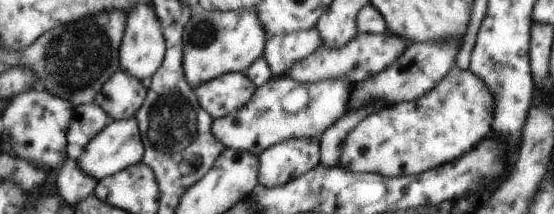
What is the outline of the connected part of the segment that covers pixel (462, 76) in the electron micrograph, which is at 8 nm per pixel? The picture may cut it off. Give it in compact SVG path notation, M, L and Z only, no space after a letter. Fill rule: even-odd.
M452 65L442 81L421 98L385 105L361 119L340 145L338 165L353 173L395 177L414 176L449 163L489 135L493 99L482 79Z

